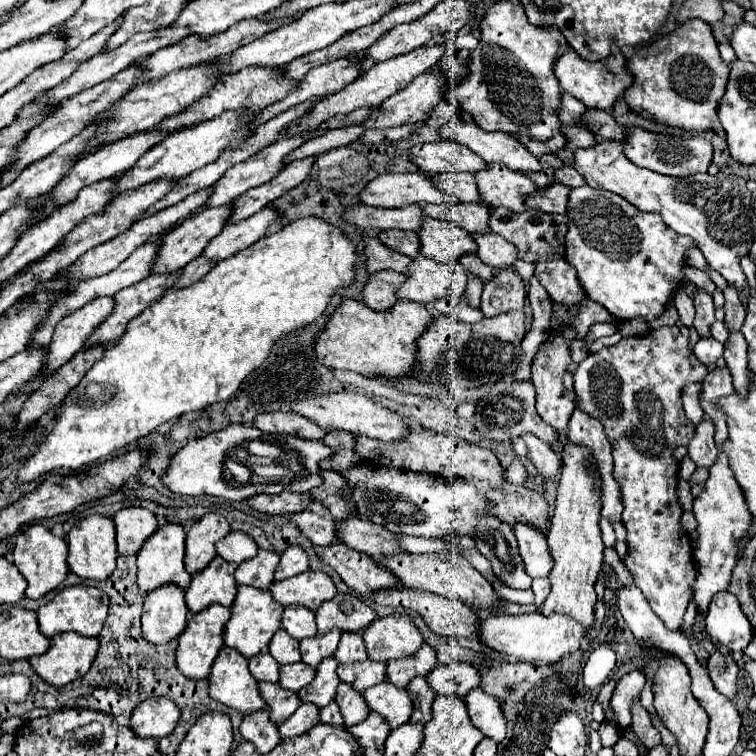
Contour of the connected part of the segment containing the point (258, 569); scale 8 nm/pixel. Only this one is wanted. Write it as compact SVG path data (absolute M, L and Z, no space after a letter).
M259 551L251 561L245 561L235 571L237 585L251 585L257 589L269 589L273 571L277 569L279 555L271 551Z

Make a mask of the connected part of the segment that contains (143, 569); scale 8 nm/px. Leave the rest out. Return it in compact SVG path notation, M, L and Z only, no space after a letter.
M163 525L159 527L159 533L155 533L155 537L149 537L147 543L143 545L143 549L139 549L137 553L137 585L139 591L143 595L155 591L157 587L163 585L177 585L181 589L187 589L191 583L191 575L185 571L183 565L183 557L185 557L185 531L181 525Z

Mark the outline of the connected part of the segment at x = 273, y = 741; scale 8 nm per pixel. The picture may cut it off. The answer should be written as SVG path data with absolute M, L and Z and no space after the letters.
M267 709L245 715L239 733L245 741L255 745L257 753L269 753L281 741L277 725L271 725L271 719L267 717Z

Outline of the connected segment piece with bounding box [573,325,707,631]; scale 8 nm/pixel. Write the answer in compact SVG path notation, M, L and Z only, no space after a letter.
M677 325L651 329L645 337L623 337L617 345L587 355L573 373L579 407L603 423L605 435L613 449L613 477L621 487L621 499L625 507L621 517L621 523L627 529L629 549L627 557L623 559L625 569L633 575L635 585L641 589L657 617L673 631L681 629L683 625L685 609L693 597L691 581L695 579L691 539L679 525L683 509L675 493L679 461L673 457L673 451L679 445L689 445L691 437L695 435L695 429L683 411L681 391L689 383L703 381L705 375L707 367L695 359L689 349L689 337L683 335Z

